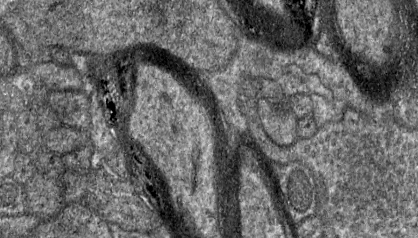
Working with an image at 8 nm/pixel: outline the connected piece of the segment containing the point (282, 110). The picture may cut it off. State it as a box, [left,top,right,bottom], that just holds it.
[256,98,298,147]

